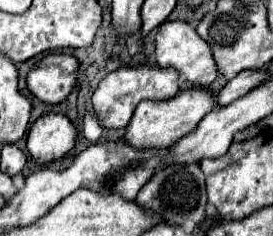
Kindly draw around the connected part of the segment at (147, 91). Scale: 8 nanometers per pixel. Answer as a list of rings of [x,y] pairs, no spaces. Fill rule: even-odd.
[[[139,64],[139,66],[121,66],[109,72],[93,92],[93,110],[97,120],[105,128],[125,128],[133,116],[133,110],[141,100],[167,100],[179,92],[177,86],[177,70],[175,68],[161,68],[159,64]]]

